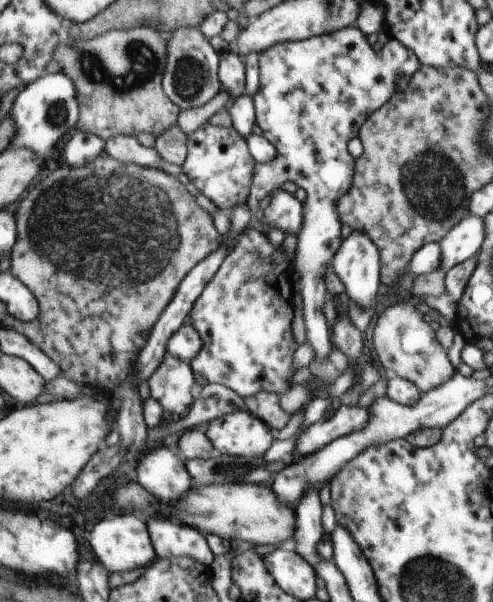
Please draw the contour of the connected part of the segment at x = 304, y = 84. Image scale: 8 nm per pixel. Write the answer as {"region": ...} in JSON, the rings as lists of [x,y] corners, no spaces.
{"region":[[[358,26],[340,29],[334,33],[312,37],[303,41],[276,43],[258,54],[259,89],[253,97],[257,114],[257,126],[262,134],[277,148],[274,160],[258,163],[252,181],[251,196],[248,206],[257,213],[260,202],[284,182],[294,182],[306,192],[304,200],[304,220],[297,236],[295,268],[298,272],[297,285],[301,285],[304,299],[304,324],[306,336],[317,352],[319,359],[326,358],[332,350],[330,326],[324,314],[326,306],[326,272],[339,246],[340,214],[337,202],[350,190],[354,158],[346,150],[346,142],[358,134],[358,128],[370,118],[375,110],[380,109],[397,90],[397,80],[410,78],[419,69],[420,62],[416,55],[402,43],[391,38],[383,45],[380,52],[374,52],[366,42],[366,36]]]}

